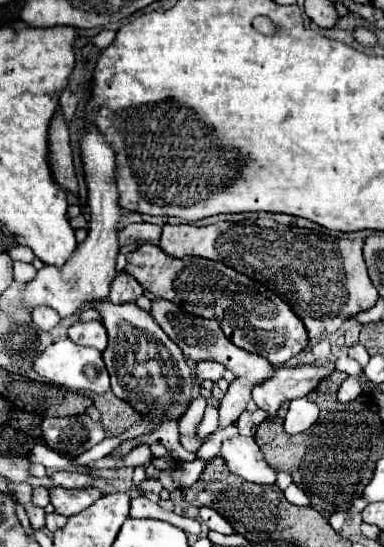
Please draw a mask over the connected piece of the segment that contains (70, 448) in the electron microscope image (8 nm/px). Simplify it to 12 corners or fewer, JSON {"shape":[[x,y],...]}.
{"shape":[[88,414],[44,418],[46,444],[66,458],[106,438]]}

